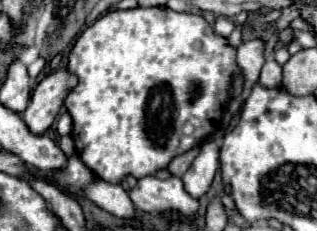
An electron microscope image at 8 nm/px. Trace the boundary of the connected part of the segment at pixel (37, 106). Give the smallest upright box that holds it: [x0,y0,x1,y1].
[22,69,78,135]

